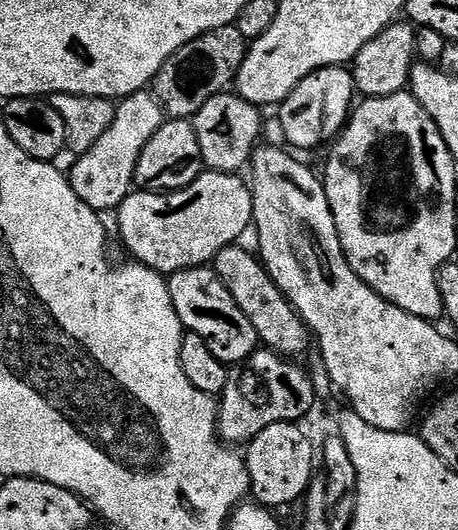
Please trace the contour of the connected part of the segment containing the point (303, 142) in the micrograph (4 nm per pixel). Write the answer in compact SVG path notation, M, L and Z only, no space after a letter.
M346 67L318 68L306 76L277 108L279 128L284 138L292 144L290 147L315 148L318 144L326 145L334 141L353 111L356 96L355 79Z

